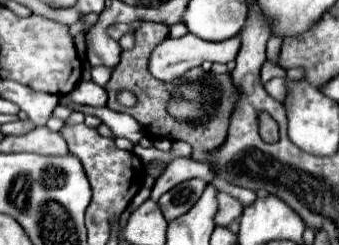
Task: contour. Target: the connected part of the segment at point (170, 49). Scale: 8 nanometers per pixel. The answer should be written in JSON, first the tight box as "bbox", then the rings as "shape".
{"bbox":[149,33,239,81],"shape":[[[187,33],[179,39],[169,37],[163,43],[159,43],[159,47],[155,47],[155,51],[151,53],[149,71],[161,81],[171,81],[187,73],[191,67],[199,67],[203,61],[229,63],[237,57],[239,47],[239,37],[219,43],[205,41],[193,33]]]}

